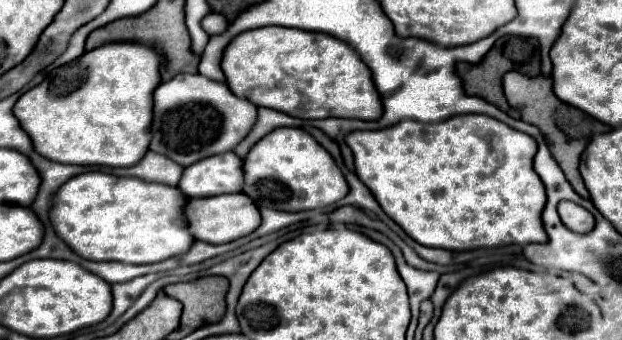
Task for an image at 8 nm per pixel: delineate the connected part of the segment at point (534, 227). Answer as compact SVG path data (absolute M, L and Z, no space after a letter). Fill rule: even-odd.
M455 115L447 121L437 123L419 123L419 121L401 121L393 127L379 129L379 131L353 131L347 135L347 145L353 151L355 157L355 173L359 179L371 189L381 209L417 243L423 243L425 247L443 247L449 251L471 251L471 249L487 249L487 247L503 247L503 245L527 245L527 243L547 243L547 233L543 229L541 213L545 207L545 185L539 179L539 175L533 169L533 157L537 153L537 143L533 137L527 137L527 133L515 131L507 127L501 121L495 121L487 115Z

